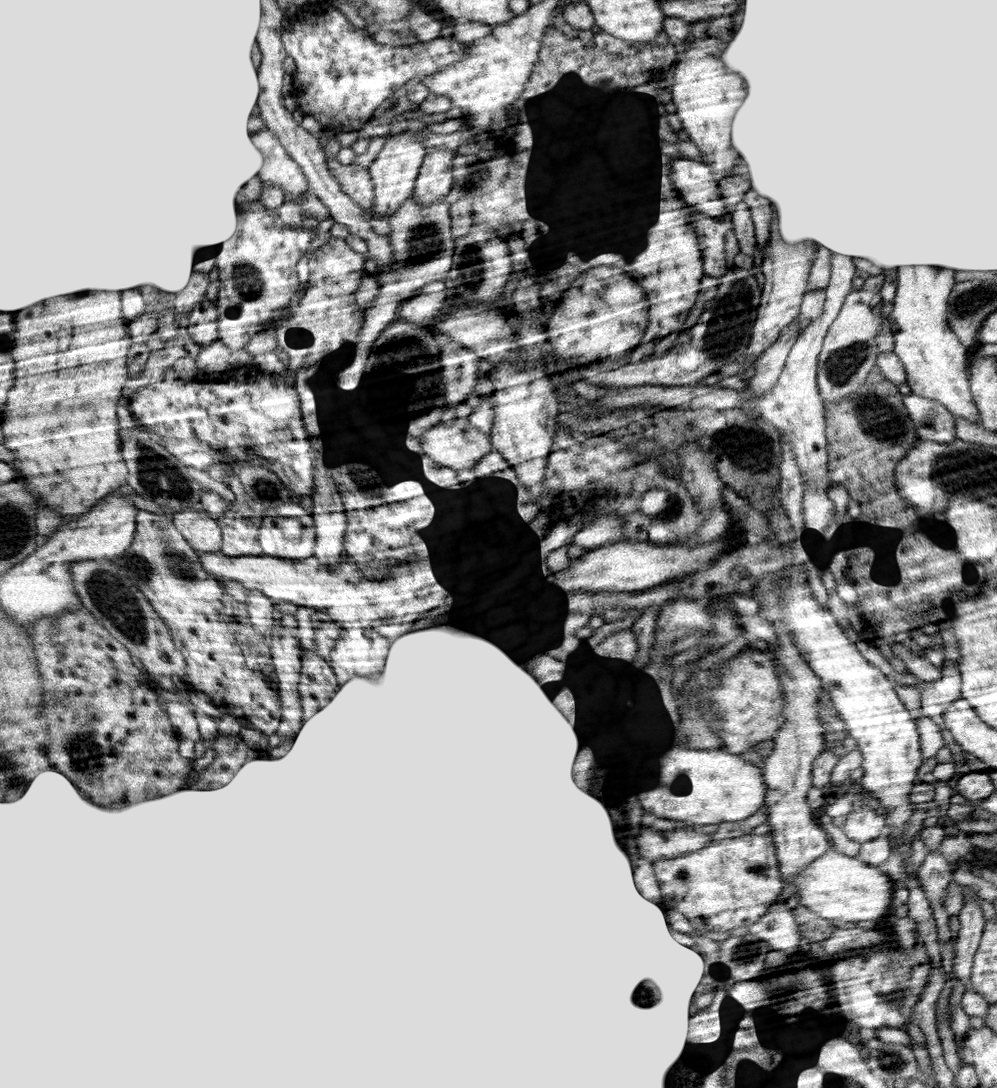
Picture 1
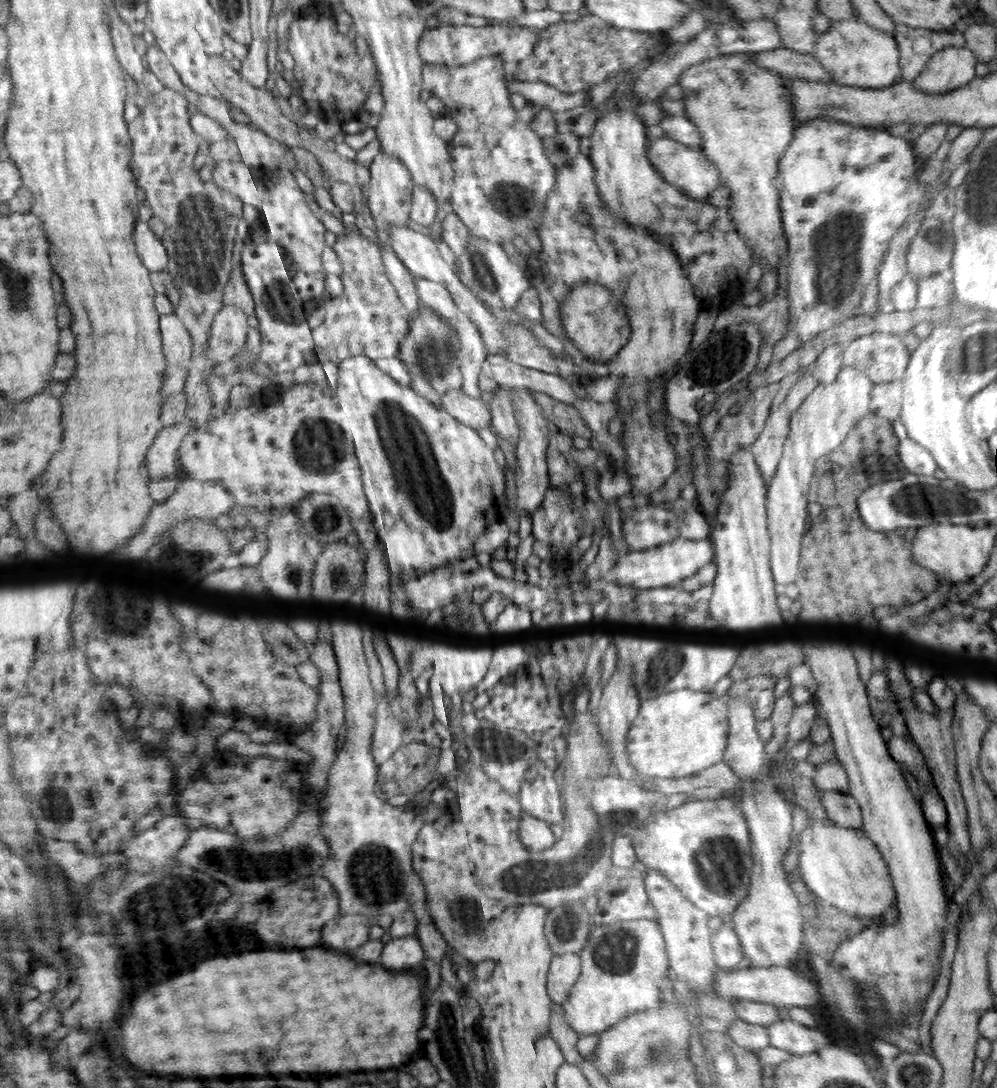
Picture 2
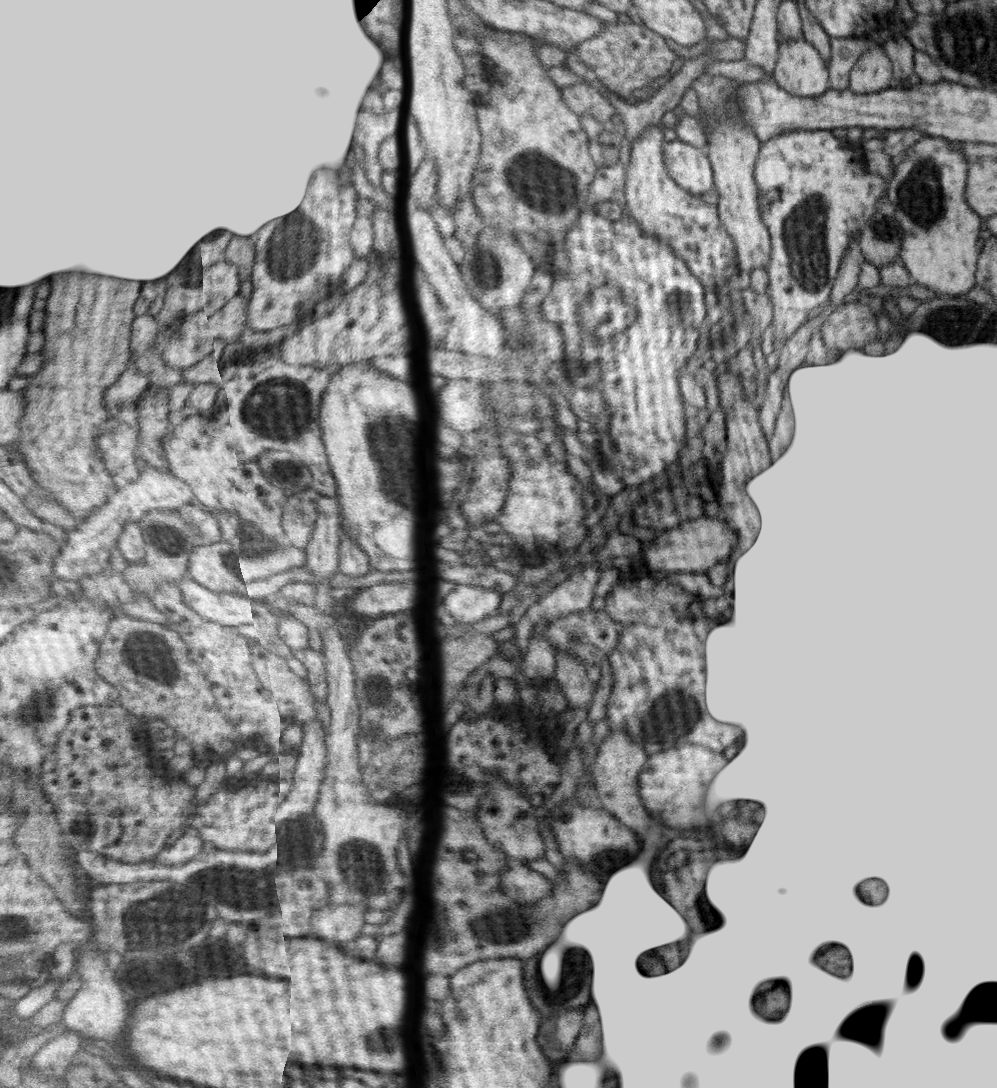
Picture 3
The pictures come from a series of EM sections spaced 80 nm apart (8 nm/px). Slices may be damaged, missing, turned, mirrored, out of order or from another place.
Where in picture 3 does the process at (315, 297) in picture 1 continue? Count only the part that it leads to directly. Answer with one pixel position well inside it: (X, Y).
(389, 312)

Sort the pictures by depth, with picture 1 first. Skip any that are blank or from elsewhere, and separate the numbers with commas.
1, 2, 3

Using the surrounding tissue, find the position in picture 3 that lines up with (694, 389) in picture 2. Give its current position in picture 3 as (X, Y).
(698, 364)

